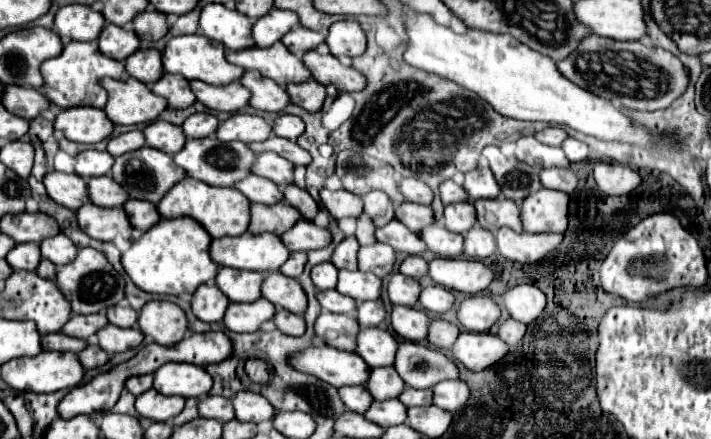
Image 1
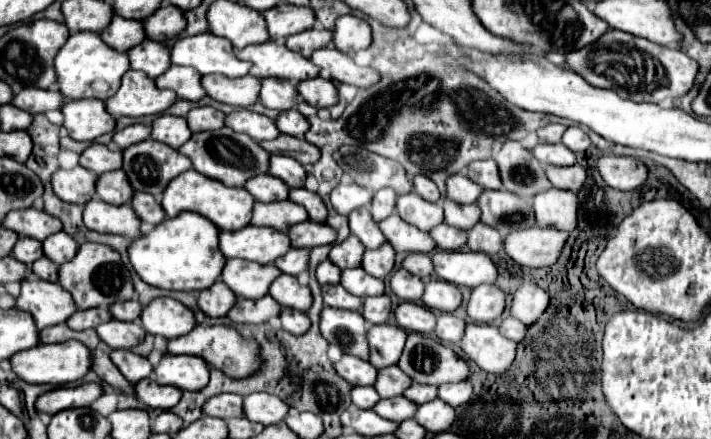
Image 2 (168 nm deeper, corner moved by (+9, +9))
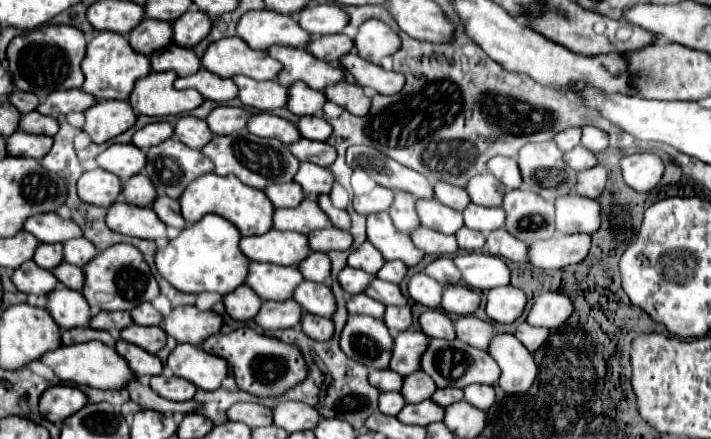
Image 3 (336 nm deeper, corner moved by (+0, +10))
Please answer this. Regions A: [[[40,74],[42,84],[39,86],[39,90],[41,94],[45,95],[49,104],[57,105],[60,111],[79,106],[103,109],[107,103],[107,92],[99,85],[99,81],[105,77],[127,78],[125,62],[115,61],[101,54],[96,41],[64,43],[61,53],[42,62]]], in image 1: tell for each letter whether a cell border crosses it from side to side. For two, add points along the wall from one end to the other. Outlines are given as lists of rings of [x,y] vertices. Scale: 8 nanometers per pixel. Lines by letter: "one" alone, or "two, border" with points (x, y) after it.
A: one

